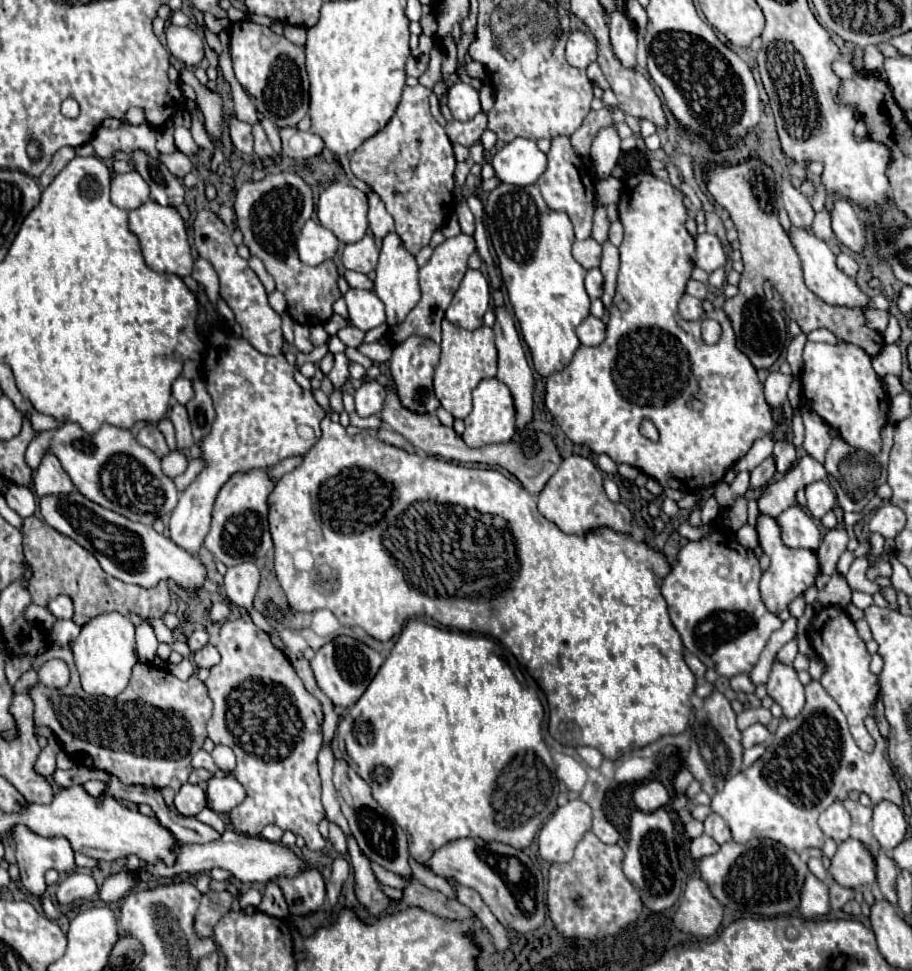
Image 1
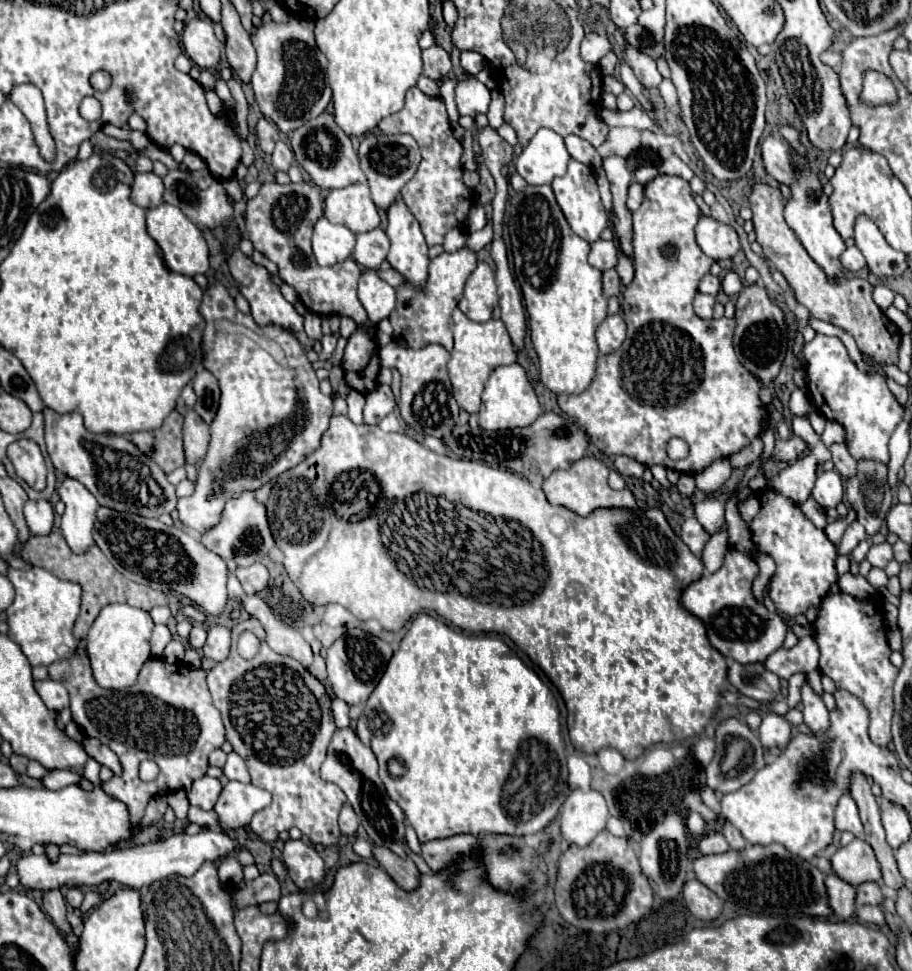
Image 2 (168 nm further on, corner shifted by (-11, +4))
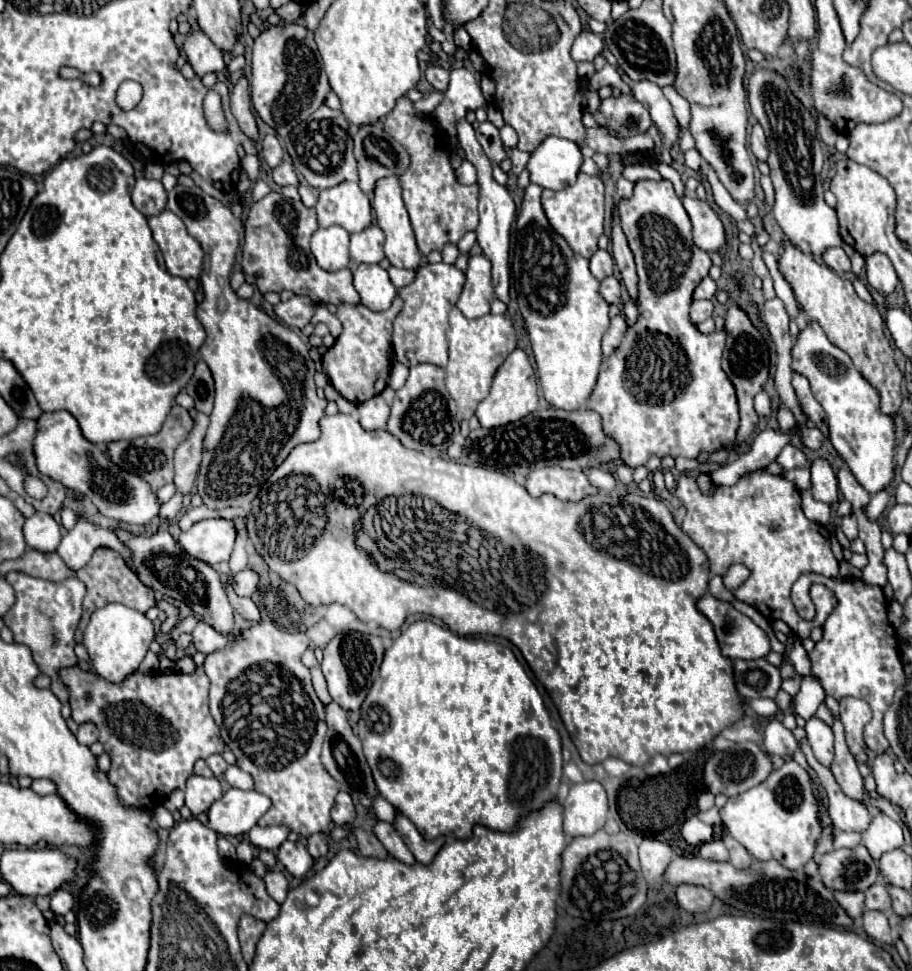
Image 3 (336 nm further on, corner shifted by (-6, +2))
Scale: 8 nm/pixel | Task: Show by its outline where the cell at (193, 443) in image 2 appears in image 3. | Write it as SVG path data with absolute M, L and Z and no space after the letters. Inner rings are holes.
M197 412L193 432L175 450L175 486L177 486L177 492L183 496L193 492L195 478L201 464L201 446L203 446L207 424L209 424L209 416L203 412Z

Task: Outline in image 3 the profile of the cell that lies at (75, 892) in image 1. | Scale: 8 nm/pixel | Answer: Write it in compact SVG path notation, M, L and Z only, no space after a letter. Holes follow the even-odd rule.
M57 890L51 896L51 910L55 912L55 916L65 916L71 908L73 908L73 896L69 892Z

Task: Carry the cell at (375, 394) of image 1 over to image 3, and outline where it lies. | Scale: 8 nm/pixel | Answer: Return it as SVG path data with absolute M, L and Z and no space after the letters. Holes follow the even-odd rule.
M375 396L357 406L359 410L359 424L365 430L381 430L389 420L389 406L383 396Z

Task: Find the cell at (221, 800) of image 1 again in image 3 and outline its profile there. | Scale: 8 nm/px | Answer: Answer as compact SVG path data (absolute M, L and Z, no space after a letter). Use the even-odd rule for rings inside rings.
M229 788L209 808L209 828L223 836L247 834L259 818L271 808L271 800L257 790Z

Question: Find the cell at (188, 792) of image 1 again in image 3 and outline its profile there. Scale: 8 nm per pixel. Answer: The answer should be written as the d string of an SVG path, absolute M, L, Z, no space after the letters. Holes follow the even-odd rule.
M193 774L187 780L187 788L185 788L185 806L193 812L193 816L199 816L203 812L209 810L209 806L219 800L223 794L221 784L215 776L205 778L205 776L197 776Z

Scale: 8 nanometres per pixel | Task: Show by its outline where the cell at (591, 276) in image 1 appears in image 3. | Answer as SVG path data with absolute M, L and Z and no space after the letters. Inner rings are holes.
M609 276L601 282L601 296L607 300L607 304L619 304L621 302L621 284L617 278Z

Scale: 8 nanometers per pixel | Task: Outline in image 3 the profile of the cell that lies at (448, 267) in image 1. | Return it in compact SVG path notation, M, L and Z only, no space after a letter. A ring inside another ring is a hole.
M441 262L441 264L421 266L415 282L399 290L399 296L403 298L403 308L393 320L393 350L401 364L411 368L427 362L445 368L449 310L457 304L463 284L465 284L465 274L457 270L453 264Z

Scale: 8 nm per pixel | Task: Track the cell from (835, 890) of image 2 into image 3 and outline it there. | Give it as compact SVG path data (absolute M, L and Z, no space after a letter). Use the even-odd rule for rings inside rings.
M835 892L837 902L845 908L845 912L849 912L849 916L859 922L863 908L865 908L865 894L863 892Z

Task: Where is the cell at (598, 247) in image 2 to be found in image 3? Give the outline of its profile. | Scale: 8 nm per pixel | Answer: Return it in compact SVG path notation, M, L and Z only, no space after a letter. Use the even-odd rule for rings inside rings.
M597 250L591 260L589 260L589 270L597 280L603 280L613 274L615 270L615 260L607 250Z

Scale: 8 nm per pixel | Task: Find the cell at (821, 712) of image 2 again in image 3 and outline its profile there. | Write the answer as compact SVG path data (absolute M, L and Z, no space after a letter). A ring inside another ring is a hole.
M813 716L807 722L805 732L807 732L807 740L815 752L815 758L823 766L831 766L831 762L833 762L833 732L831 732L831 728Z

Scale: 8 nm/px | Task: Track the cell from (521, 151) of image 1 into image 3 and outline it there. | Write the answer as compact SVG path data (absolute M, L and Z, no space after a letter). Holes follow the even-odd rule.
M551 136L531 154L527 170L533 184L549 190L563 190L577 180L581 164L583 154L575 142Z

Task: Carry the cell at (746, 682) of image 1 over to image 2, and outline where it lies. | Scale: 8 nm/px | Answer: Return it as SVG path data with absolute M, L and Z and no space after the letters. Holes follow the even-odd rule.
M806 636L806 638L800 638L794 648L790 650L780 648L774 654L770 654L764 666L766 670L778 674L780 678L790 678L798 670L810 672L818 668L818 658L820 658L820 650L816 640L812 636Z

